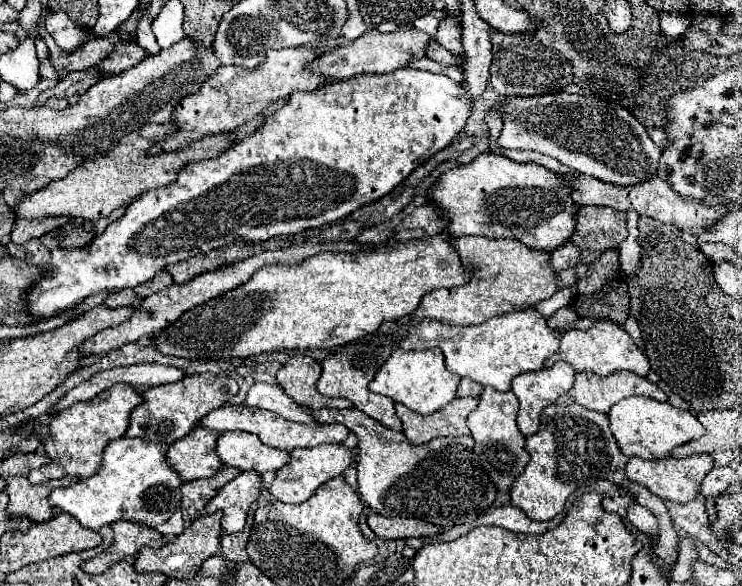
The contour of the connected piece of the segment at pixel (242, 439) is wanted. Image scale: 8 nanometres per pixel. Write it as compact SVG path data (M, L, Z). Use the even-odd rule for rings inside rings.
M225 431L217 437L217 455L227 467L241 471L277 471L289 463L289 453L263 445L255 435L243 431Z

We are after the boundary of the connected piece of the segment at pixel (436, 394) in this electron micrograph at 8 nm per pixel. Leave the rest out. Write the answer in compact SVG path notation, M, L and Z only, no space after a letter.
M397 349L377 371L373 381L369 383L369 389L373 393L391 397L395 403L403 403L405 407L421 415L431 415L455 399L457 385L459 385L459 375L447 371L441 349L425 349L425 351Z

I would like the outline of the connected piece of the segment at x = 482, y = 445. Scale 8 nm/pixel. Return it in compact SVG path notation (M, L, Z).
M485 387L485 391L479 395L477 409L471 411L467 417L467 427L471 429L471 437L475 439L475 453L479 457L479 463L489 479L495 483L499 493L509 493L511 485L523 473L529 461L529 453L525 451L525 437L515 425L517 409L519 401L511 391L499 393L493 387Z

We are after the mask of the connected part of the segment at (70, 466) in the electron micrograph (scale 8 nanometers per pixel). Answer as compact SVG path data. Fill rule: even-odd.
M117 385L117 387L109 387L109 391L103 391L91 401L81 401L81 403L75 403L73 407L67 407L55 413L49 423L49 435L43 439L43 451L49 457L49 463L29 471L29 481L43 483L43 481L59 479L67 475L79 477L79 479L87 479L95 475L99 469L101 453L105 445L125 435L129 427L129 413L139 403L141 403L141 395L133 387Z

